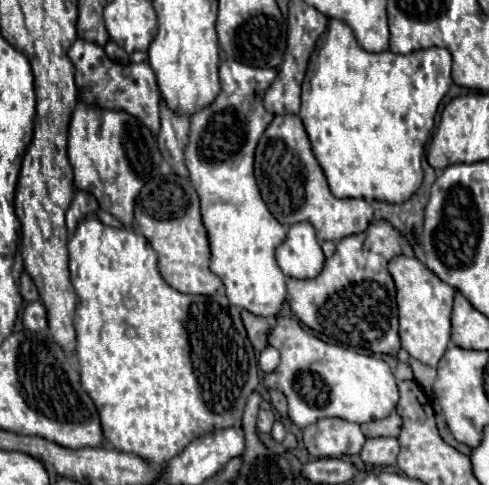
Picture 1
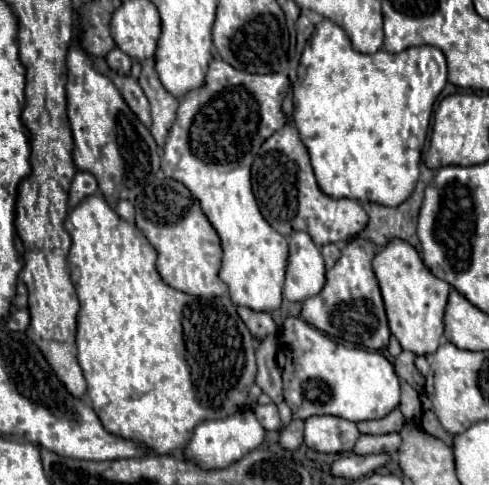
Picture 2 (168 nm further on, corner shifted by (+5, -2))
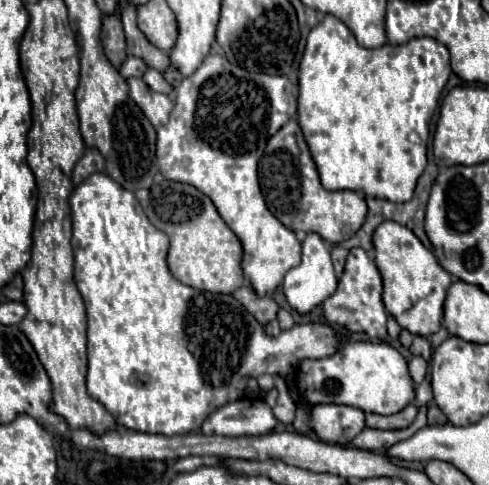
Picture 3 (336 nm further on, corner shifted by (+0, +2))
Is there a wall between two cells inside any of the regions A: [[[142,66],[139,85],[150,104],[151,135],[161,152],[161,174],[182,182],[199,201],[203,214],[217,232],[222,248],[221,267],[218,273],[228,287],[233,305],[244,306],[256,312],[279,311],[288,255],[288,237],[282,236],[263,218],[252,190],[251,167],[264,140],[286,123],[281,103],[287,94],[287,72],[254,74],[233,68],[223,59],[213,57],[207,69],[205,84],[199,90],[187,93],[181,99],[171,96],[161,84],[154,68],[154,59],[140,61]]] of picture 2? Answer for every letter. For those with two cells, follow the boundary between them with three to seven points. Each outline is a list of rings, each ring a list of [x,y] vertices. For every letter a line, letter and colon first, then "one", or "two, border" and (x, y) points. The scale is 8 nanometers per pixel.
A: two, border (180, 101), (176, 109), (174, 122), (168, 129), (160, 151)

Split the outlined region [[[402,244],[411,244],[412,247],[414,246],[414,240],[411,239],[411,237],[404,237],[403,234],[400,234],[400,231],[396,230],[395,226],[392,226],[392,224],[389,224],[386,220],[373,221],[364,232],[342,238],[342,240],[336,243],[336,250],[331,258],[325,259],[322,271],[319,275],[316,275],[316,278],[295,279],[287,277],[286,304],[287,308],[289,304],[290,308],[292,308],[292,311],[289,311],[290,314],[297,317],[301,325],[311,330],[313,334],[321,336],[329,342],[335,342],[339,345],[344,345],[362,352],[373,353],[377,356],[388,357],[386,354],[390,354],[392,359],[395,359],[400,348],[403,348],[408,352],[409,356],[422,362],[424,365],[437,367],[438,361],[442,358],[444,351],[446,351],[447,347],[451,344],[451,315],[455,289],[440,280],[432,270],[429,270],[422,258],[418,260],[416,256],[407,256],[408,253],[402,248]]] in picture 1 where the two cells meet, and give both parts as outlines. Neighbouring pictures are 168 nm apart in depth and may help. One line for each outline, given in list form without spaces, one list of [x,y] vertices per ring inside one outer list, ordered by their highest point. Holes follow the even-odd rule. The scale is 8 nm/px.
[[[386,220],[373,221],[364,232],[346,236],[336,243],[335,253],[331,258],[325,259],[322,271],[316,278],[295,279],[287,277],[287,308],[298,318],[301,325],[313,334],[362,352],[373,353],[377,356],[396,358],[401,348],[399,338],[398,306],[396,303],[396,288],[392,276],[388,273],[388,262],[396,256],[403,254],[402,244],[414,246],[411,237],[404,237],[395,226]]]
[[[403,252],[388,262],[388,273],[394,280],[398,306],[401,348],[424,365],[437,367],[451,344],[451,315],[455,289],[429,270],[424,260]]]

